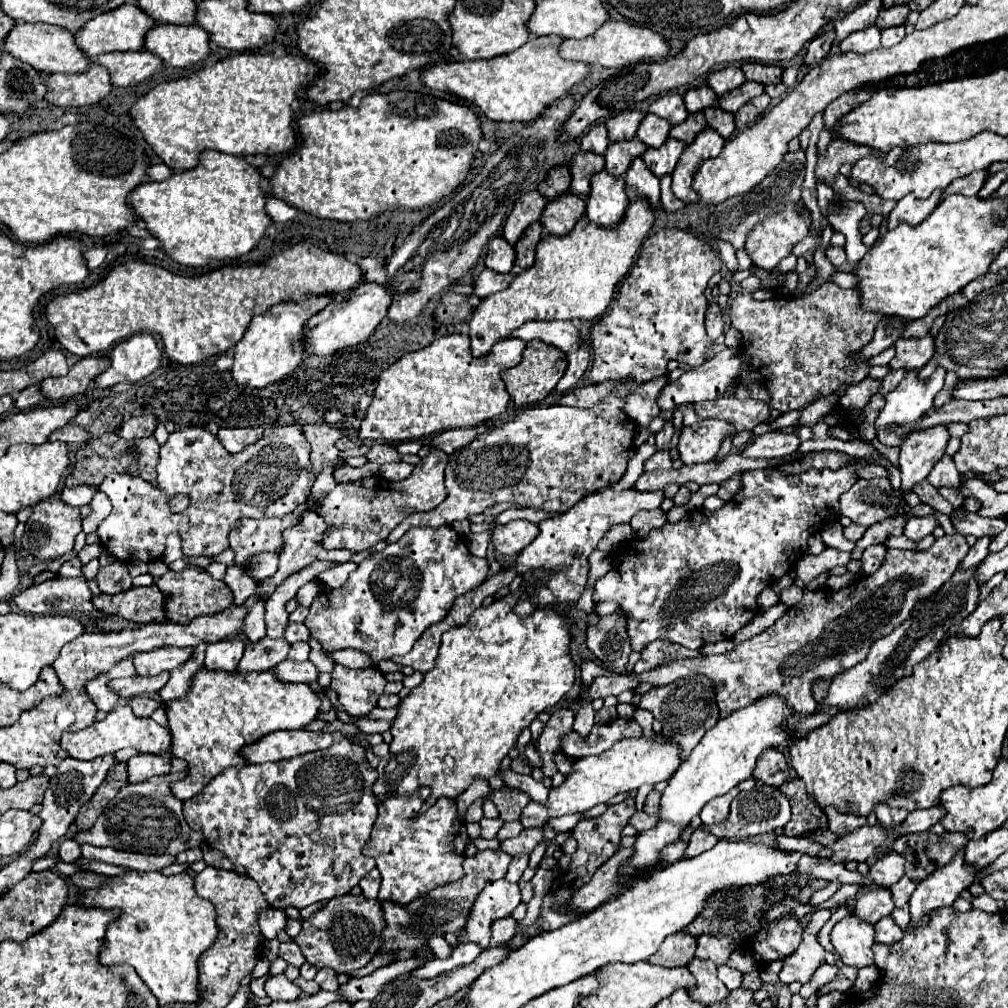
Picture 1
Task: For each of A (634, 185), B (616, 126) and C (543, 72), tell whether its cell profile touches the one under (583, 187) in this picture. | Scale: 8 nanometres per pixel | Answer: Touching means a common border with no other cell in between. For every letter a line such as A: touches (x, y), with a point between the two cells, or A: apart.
A: apart
B: apart
C: apart

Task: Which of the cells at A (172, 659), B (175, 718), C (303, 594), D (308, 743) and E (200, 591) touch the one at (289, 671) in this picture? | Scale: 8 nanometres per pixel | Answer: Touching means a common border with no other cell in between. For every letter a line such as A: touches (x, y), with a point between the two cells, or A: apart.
A: apart
B: touches (290, 682)
C: apart
D: apart
E: apart

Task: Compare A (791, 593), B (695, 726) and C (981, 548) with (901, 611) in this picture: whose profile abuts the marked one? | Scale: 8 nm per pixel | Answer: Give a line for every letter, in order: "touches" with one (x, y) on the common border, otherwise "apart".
A: touches (798, 601)
B: touches (698, 674)
C: touches (964, 557)

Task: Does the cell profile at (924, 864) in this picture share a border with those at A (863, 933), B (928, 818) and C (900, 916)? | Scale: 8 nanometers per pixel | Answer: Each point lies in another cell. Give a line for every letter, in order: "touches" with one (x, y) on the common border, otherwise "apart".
A: apart
B: touches (910, 832)
C: apart

